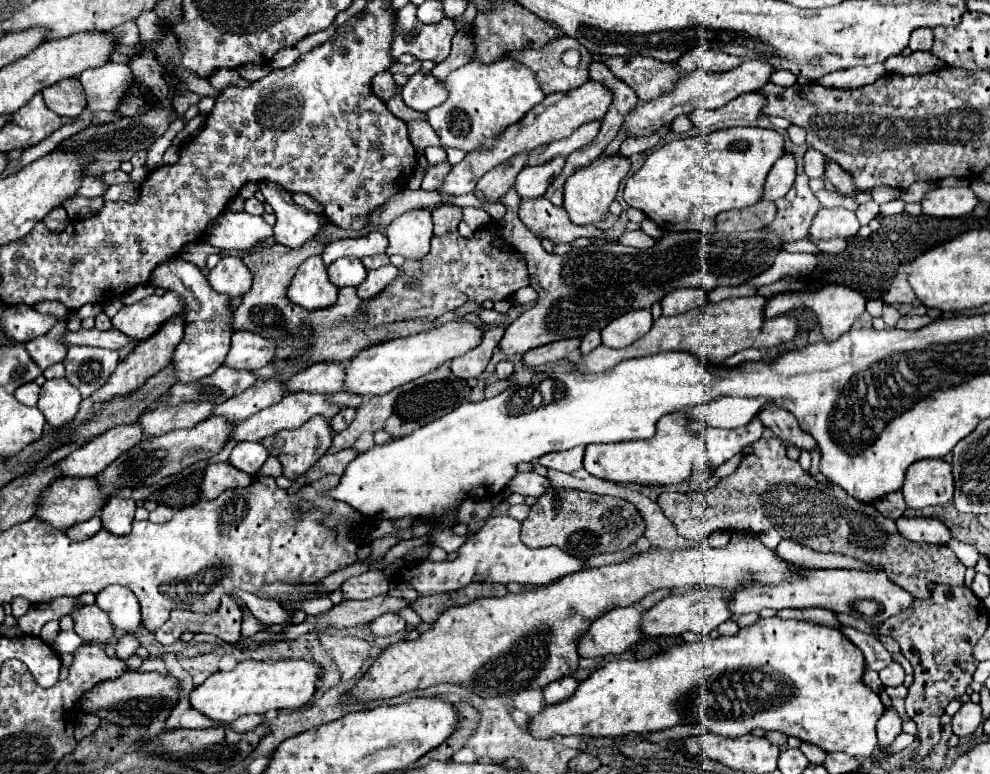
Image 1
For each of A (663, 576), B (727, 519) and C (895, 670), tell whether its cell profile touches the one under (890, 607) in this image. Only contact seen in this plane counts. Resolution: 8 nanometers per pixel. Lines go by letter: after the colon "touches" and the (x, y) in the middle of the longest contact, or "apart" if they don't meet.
A: touches (772, 584)
B: touches (899, 585)
C: apart

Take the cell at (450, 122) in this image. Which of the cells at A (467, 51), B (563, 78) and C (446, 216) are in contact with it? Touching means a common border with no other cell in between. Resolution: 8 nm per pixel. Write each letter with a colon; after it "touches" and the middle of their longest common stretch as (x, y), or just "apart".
A: touches (456, 69)
B: touches (531, 71)
C: apart

